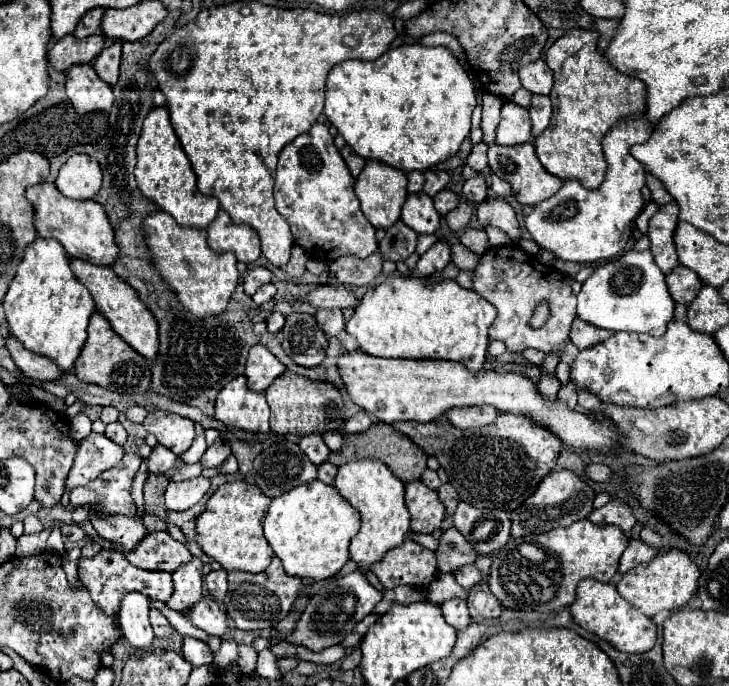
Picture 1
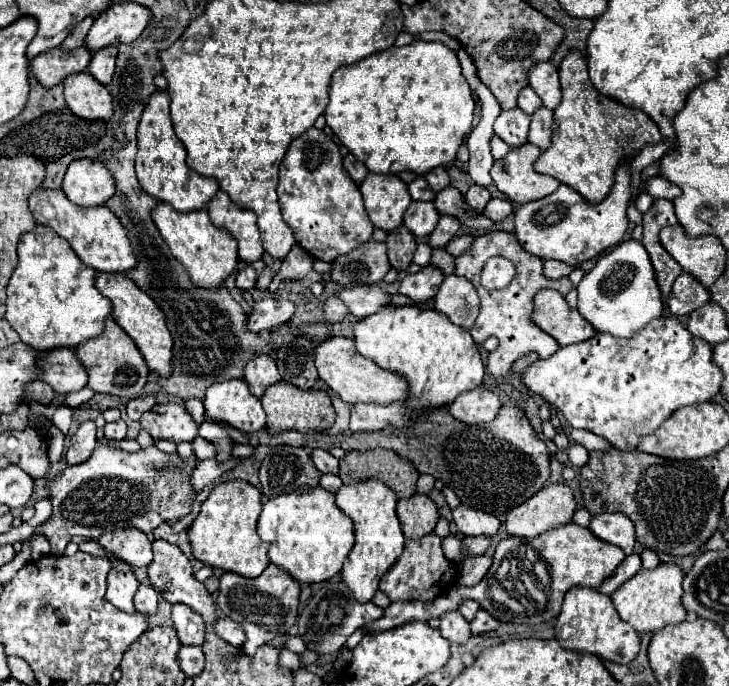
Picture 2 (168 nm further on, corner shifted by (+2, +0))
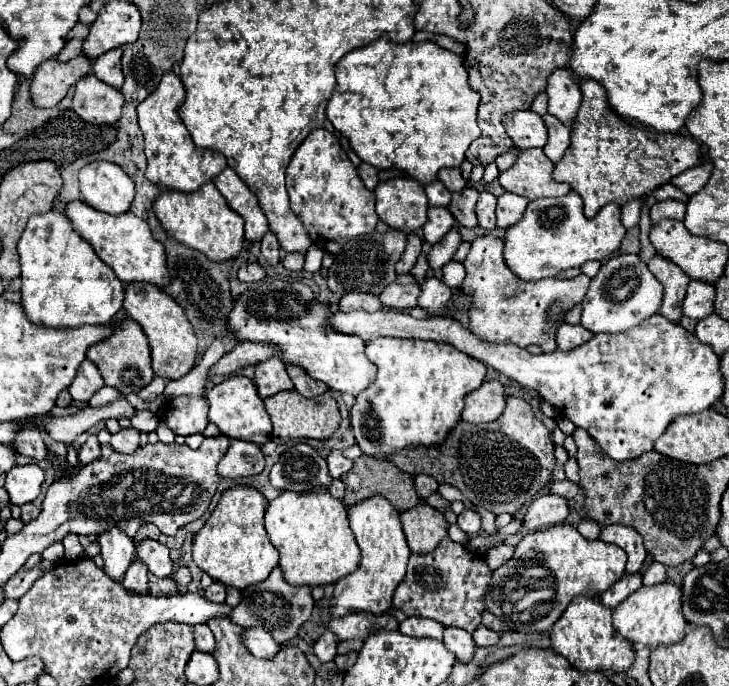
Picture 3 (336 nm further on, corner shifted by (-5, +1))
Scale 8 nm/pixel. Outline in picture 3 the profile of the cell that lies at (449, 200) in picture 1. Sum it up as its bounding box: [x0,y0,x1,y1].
[449,186,479,228]

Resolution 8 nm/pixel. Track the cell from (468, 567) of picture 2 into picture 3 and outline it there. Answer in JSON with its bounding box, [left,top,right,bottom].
[485,544,513,570]

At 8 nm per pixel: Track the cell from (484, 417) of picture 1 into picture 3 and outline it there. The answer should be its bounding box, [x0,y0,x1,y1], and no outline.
[461,380,505,422]

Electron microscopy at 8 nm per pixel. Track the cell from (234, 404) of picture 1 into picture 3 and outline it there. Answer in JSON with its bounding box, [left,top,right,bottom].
[207,376,271,444]

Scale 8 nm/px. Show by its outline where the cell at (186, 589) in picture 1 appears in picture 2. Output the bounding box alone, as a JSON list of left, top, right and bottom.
[172,605,206,645]

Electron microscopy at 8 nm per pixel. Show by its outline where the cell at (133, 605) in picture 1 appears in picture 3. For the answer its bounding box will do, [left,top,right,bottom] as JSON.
[97,528,135,582]

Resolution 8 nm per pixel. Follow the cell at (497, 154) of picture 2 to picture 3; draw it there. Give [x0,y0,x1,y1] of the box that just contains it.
[495,146,519,172]

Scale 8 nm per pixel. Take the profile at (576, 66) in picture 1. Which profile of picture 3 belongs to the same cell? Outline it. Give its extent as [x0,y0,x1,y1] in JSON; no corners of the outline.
[553,78,699,218]

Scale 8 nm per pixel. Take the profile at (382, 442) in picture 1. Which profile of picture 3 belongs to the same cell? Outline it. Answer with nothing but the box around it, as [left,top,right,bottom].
[343,454,419,512]

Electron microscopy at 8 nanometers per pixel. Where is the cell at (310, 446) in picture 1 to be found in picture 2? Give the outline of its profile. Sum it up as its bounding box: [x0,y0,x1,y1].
[312,449,338,473]

